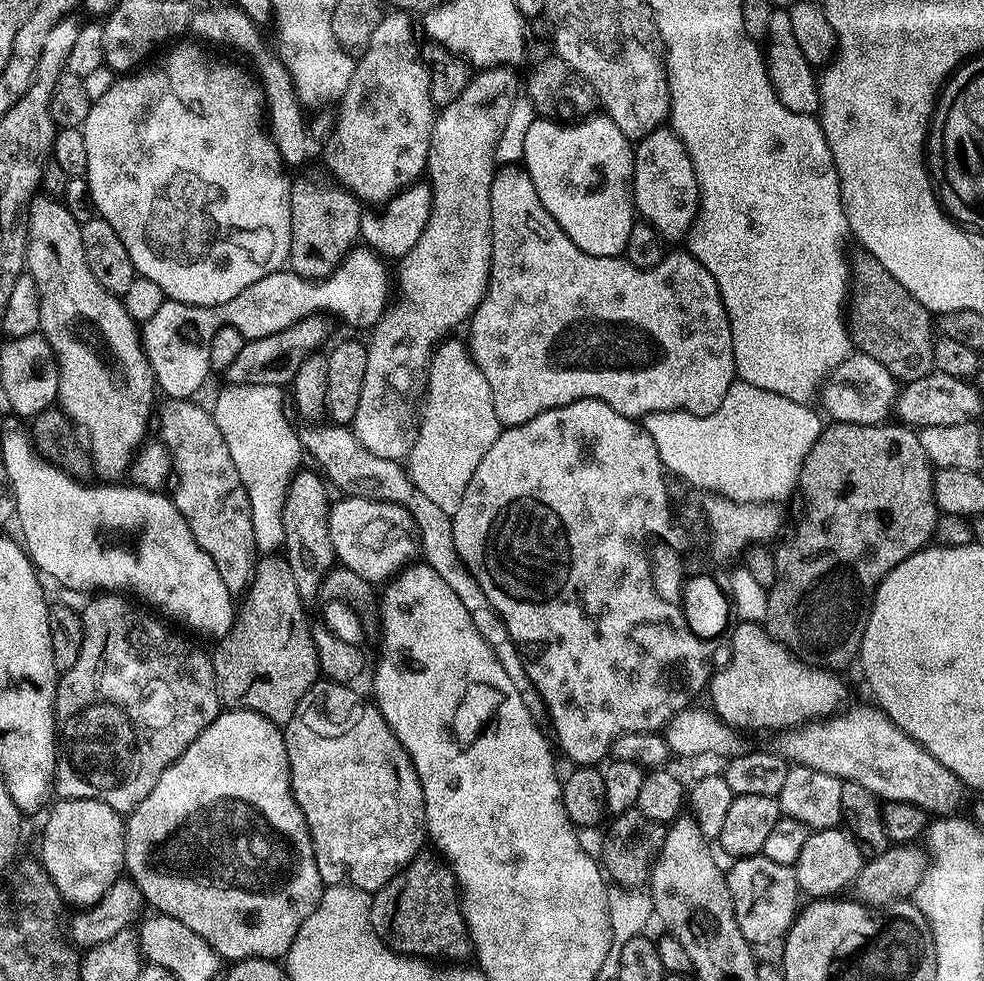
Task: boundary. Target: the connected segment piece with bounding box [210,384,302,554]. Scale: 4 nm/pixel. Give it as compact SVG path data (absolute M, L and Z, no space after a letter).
M228 384L217 394L216 405L210 408L218 430L222 430L222 438L226 438L238 478L246 486L252 511L250 519L254 521L254 542L260 554L276 554L284 547L282 510L288 487L301 467L302 436L299 431L296 433L293 417L290 412L288 417L284 409L284 400L286 404L285 389L279 384Z

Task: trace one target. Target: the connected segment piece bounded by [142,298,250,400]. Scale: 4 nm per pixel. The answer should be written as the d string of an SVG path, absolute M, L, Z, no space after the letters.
M165 298L154 318L143 321L142 324L144 352L156 375L157 389L163 395L165 392L168 400L195 397L195 392L203 386L204 379L210 376L210 341L214 339L214 334L218 334L218 330L226 326L236 328L236 320L240 320L240 316L249 311L245 304L240 304L237 300L214 306L194 306Z

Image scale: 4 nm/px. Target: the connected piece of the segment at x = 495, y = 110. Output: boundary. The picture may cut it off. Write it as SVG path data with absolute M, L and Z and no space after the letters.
M508 66L499 68L485 68L477 71L472 80L454 98L454 102L443 105L439 109L436 125L432 131L432 141L428 151L428 167L426 169L426 184L430 189L430 207L428 210L428 221L418 238L418 242L399 261L400 264L400 297L393 299L387 305L386 311L381 316L379 322L371 329L372 340L367 341L368 357L366 358L366 378L362 382L362 399L358 402L358 414L352 419L351 429L356 434L356 441L364 446L370 454L377 455L378 458L390 458L391 460L403 461L409 455L416 441L416 430L418 427L418 409L422 404L422 397L426 392L426 373L428 371L428 361L432 359L432 353L437 344L441 343L460 323L465 321L475 312L477 306L484 300L488 292L488 279L492 273L492 215L490 214L490 190L492 189L492 179L498 171L498 161L496 158L496 147L498 138L506 126L506 118L510 118L510 110L514 102L521 95L522 80L515 76L513 69Z

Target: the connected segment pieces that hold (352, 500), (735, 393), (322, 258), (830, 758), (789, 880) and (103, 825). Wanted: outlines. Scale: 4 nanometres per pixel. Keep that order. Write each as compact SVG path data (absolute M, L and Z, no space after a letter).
M344 496L337 504L335 501L329 507L328 525L330 542L334 546L337 561L370 582L391 581L417 559L416 523L410 513L397 504L357 496Z
M737 379L730 390L726 390L726 398L722 398L722 406L718 406L714 414L695 416L681 410L646 416L642 423L650 438L654 438L654 446L658 446L661 464L685 485L708 488L704 490L737 500L739 504L780 502L792 488L797 487L806 454L810 454L810 446L814 446L820 436L821 413L808 407L812 406L782 398L782 394L770 394L770 390L758 390L758 386L750 386L746 381Z
M300 180L290 188L292 237L288 264L291 271L297 272L304 280L317 282L327 279L333 270L344 263L348 253L357 247L360 240L361 201L347 188L331 187L315 184L312 180Z
M860 704L857 708L845 707L827 718L816 718L781 731L777 735L781 736L776 740L775 751L793 765L810 767L811 770L837 776L839 780L858 782L858 786L866 786L866 790L870 790L881 801L910 802L929 814L955 813L952 811L963 802L966 795L964 783L953 772L946 770L946 766L942 766L942 762L931 756L919 742L904 733L879 707L869 704Z
M741 856L731 861L732 869L727 869L728 885L732 901L736 907L738 930L753 946L772 944L781 939L792 927L798 915L798 889L795 871L787 864L770 862L765 856Z
M57 799L55 803L47 809L48 821L40 836L38 859L65 902L80 904L76 906L96 904L125 871L125 817L97 800Z

